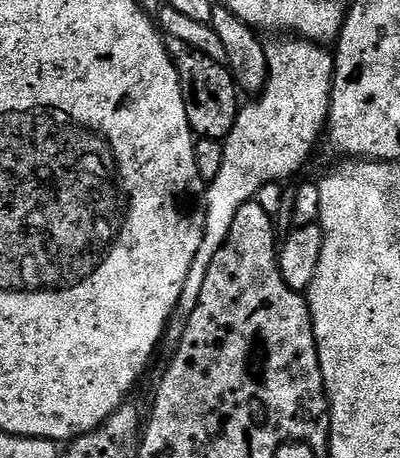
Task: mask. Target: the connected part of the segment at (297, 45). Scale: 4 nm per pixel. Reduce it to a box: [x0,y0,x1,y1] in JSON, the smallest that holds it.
[168,40,334,344]

